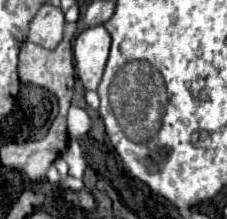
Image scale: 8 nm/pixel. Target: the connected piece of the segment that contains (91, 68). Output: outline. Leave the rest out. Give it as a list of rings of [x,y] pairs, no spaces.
[[[103,25],[89,27],[75,39],[75,69],[85,89],[97,89],[109,57],[109,47],[111,35]]]

